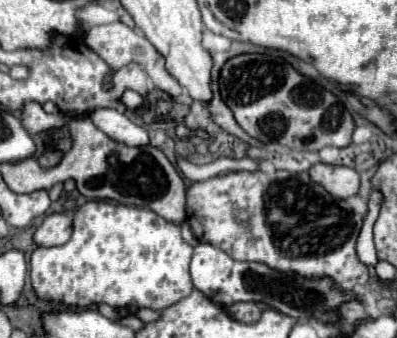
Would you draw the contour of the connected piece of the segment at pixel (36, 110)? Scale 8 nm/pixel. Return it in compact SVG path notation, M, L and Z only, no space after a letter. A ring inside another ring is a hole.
M29 101L29 103L25 103L25 107L21 111L21 123L31 135L37 135L37 133L53 131L53 129L61 127L65 121L63 121L61 113L47 115L39 103Z

